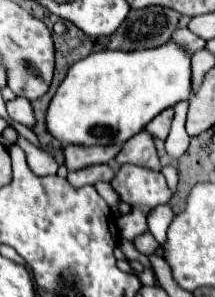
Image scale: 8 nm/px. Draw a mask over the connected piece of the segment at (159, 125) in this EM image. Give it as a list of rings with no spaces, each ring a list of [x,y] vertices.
[[[166,109],[164,113],[160,113],[160,117],[152,119],[150,125],[146,125],[144,129],[154,137],[154,139],[166,139],[170,133],[170,121],[174,117],[174,109]]]

